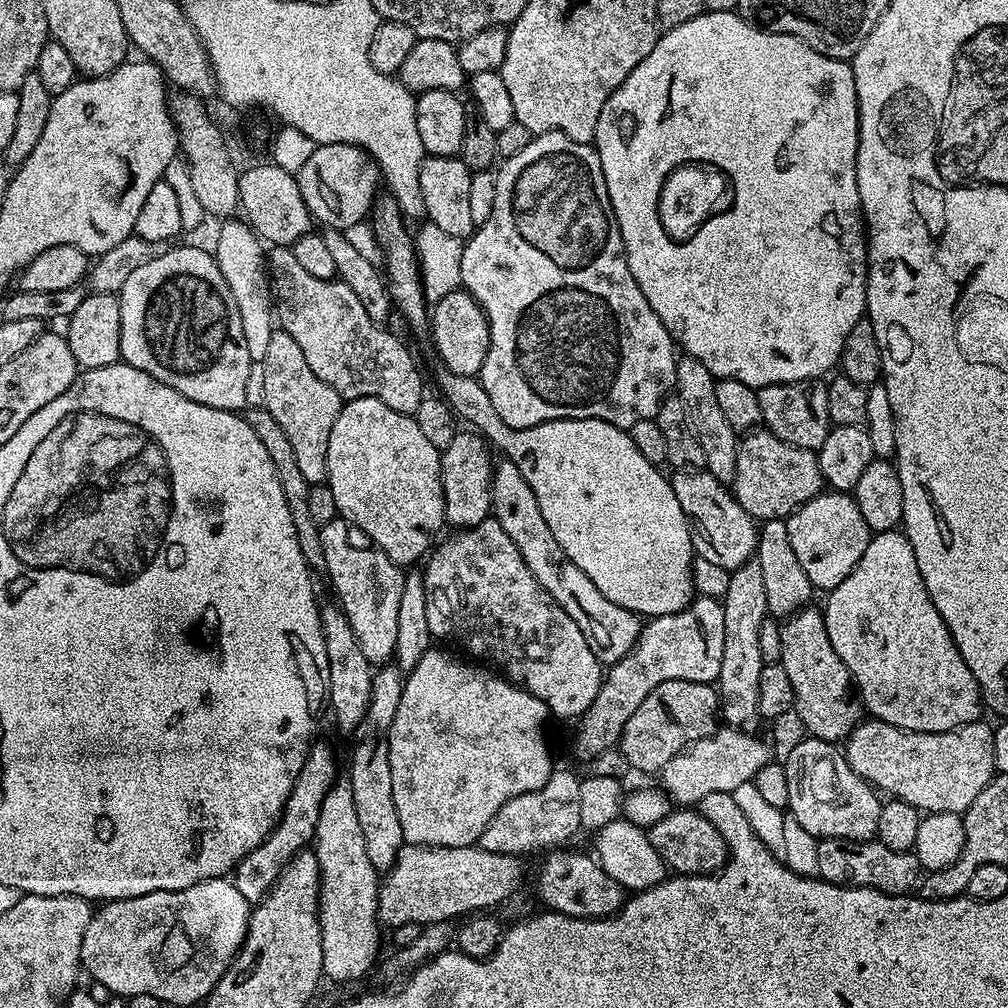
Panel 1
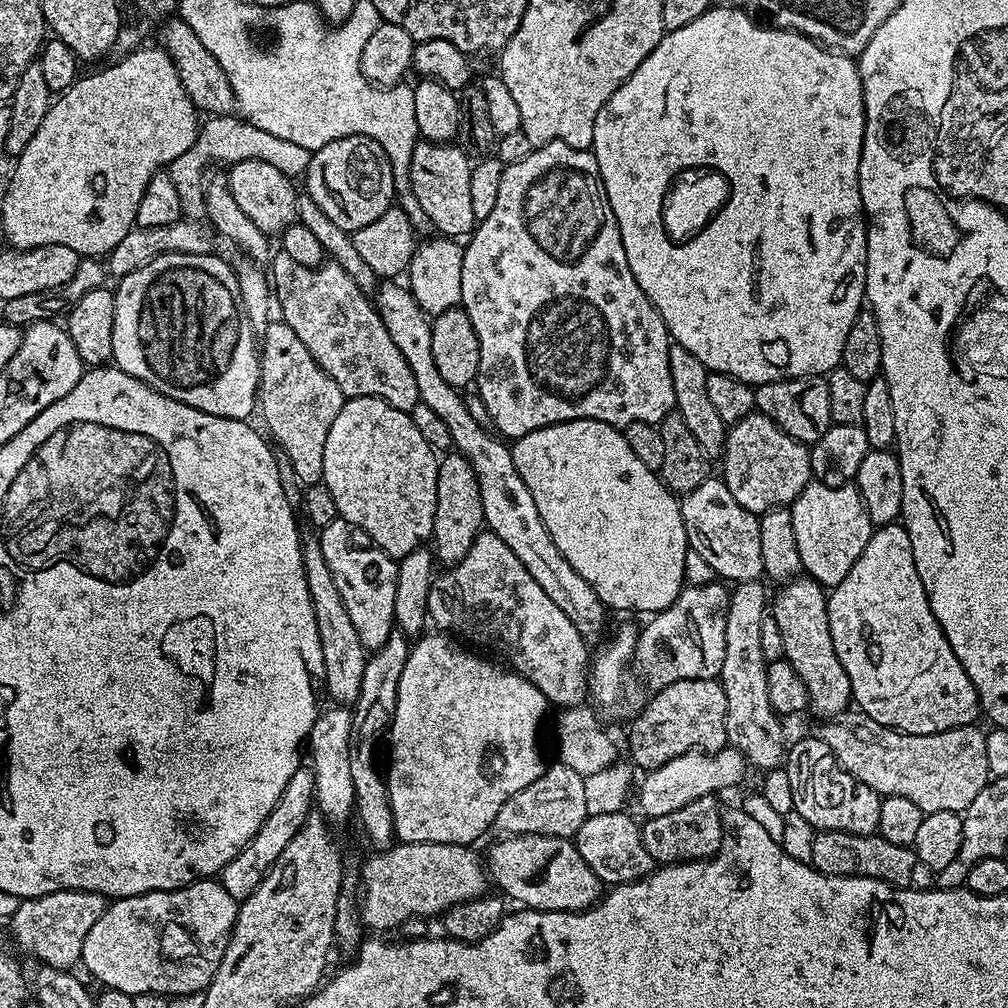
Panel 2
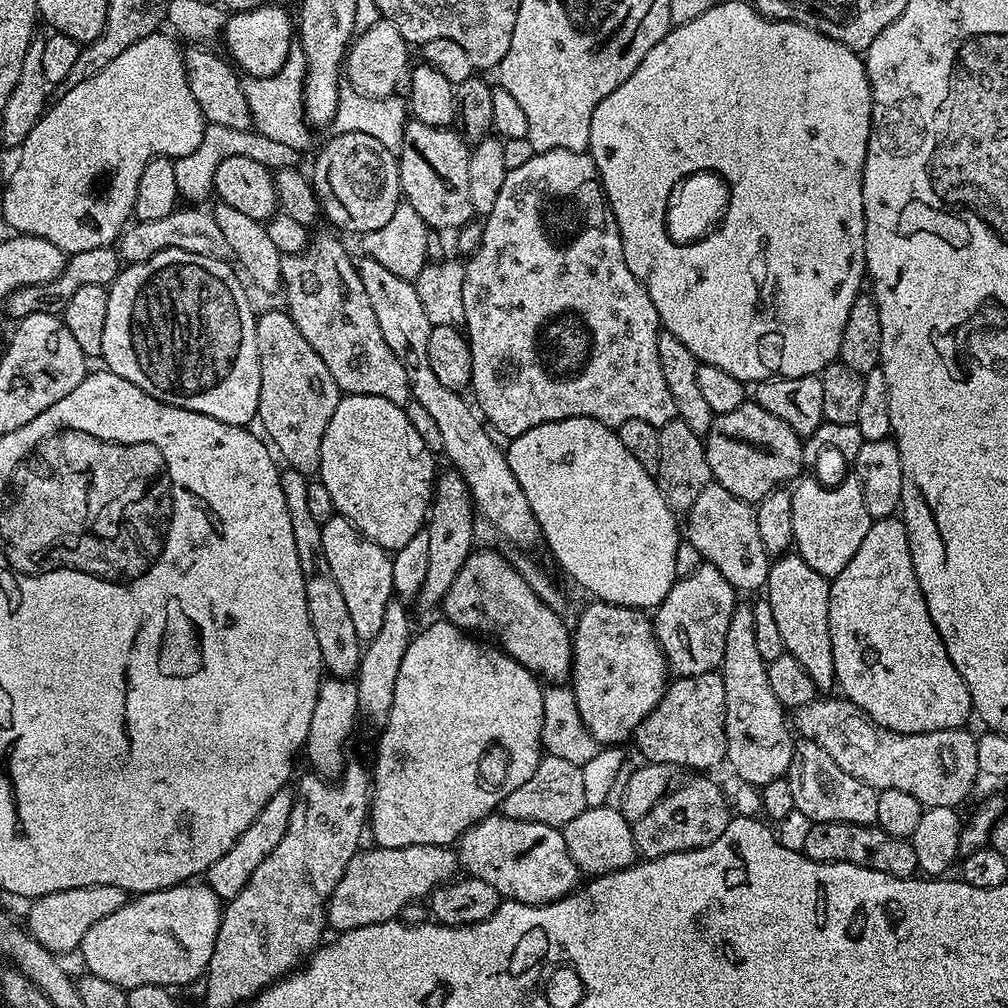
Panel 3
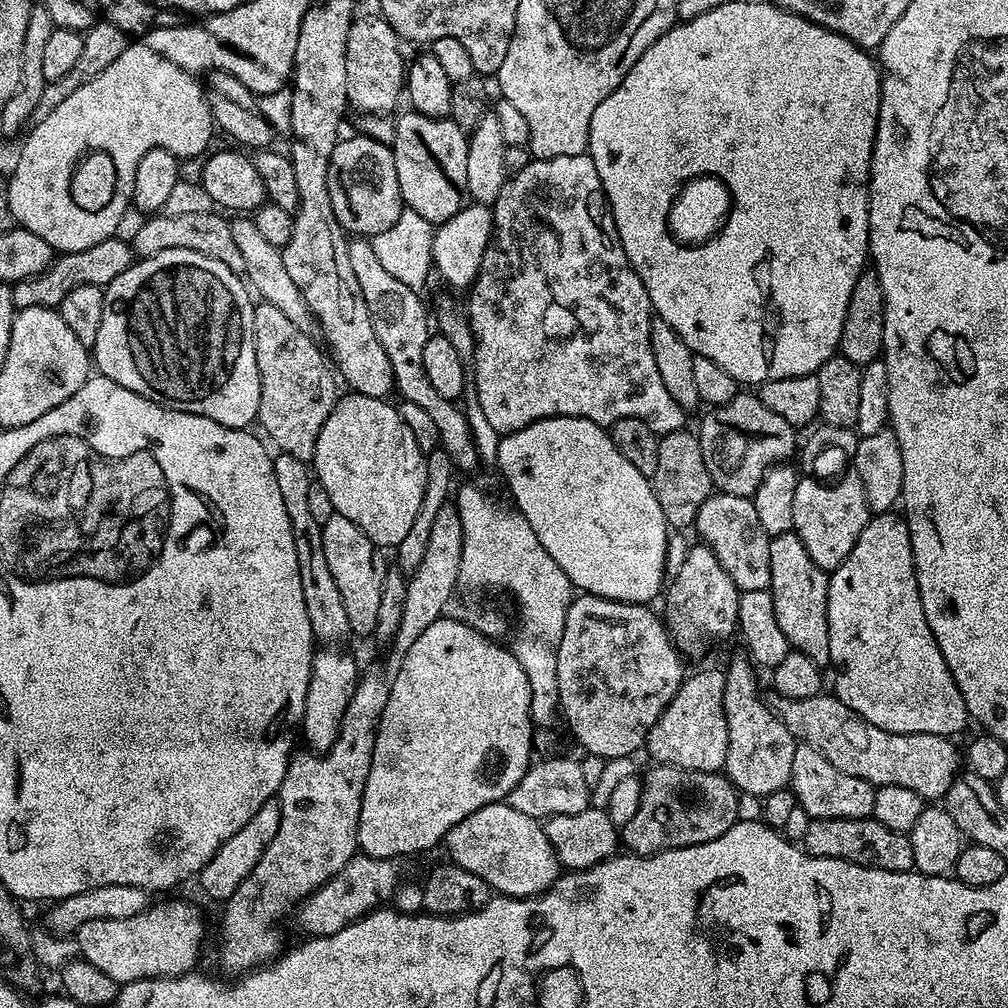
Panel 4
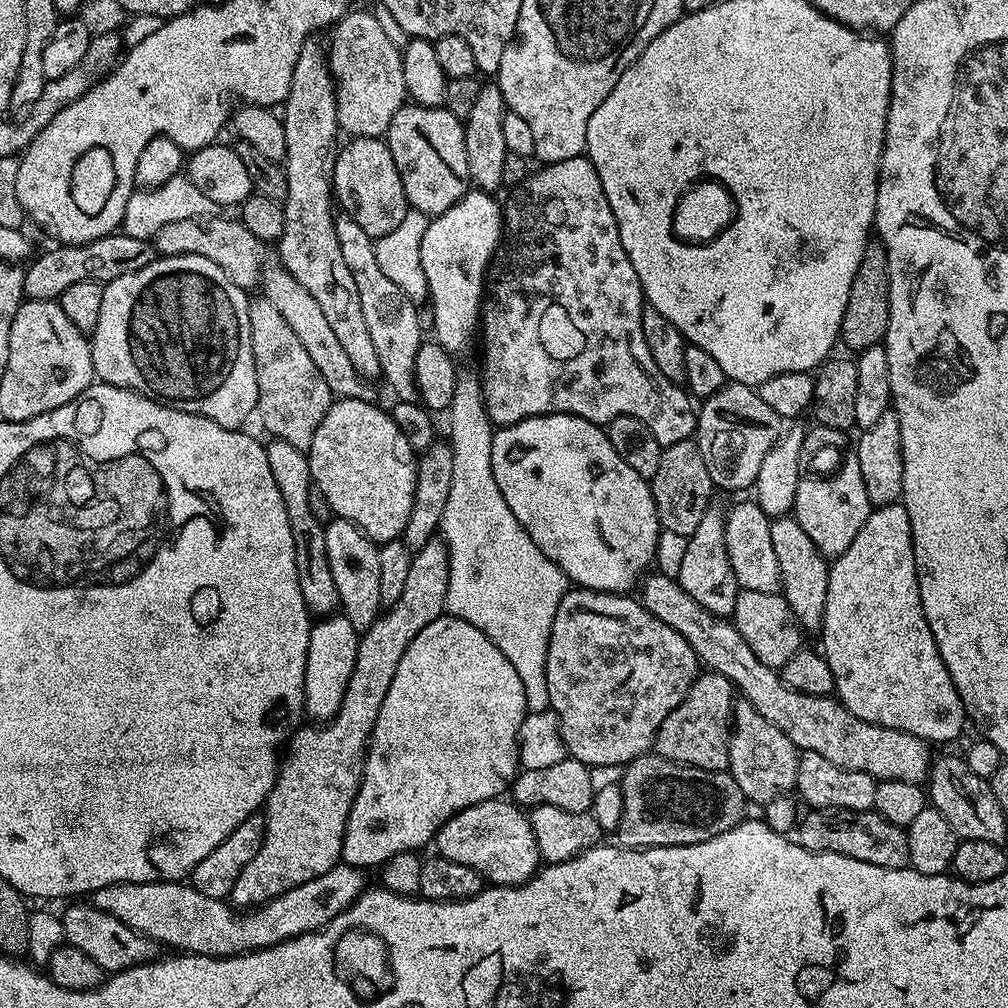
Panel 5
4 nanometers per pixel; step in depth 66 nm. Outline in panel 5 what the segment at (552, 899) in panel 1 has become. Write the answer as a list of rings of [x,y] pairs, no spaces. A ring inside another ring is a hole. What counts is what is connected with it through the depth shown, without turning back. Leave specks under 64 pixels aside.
[[[508,798],[478,802],[454,813],[436,831],[434,848],[439,855],[450,858],[450,862],[462,862],[462,866],[478,870],[478,874],[492,886],[527,884],[542,864],[531,819],[523,807]]]

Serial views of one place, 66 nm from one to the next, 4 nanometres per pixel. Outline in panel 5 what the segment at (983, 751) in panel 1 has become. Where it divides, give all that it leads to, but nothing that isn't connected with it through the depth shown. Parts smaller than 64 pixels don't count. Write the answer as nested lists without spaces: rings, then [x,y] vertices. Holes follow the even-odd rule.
[[[645,575],[638,588],[638,599],[644,609],[654,614],[654,618],[666,622],[666,626],[678,630],[678,634],[690,642],[697,661],[705,669],[725,676],[733,689],[748,700],[754,710],[766,718],[766,722],[778,726],[778,730],[782,730],[782,734],[786,734],[786,738],[790,738],[800,752],[822,754],[822,758],[834,762],[834,766],[865,772],[878,782],[897,780],[923,785],[927,781],[934,759],[933,749],[927,740],[859,720],[832,696],[811,696],[786,686],[777,669],[766,666],[766,662],[758,662],[754,650],[750,650],[746,638],[738,634],[731,619],[716,616],[694,602],[671,575],[652,575]]]

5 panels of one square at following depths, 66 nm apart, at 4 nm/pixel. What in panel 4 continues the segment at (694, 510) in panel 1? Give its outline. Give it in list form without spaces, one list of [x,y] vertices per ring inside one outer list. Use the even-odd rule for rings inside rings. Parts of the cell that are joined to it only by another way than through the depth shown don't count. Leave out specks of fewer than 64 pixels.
[[[717,491],[702,502],[702,510],[698,510],[698,518],[694,525],[699,539],[708,545],[710,550],[722,562],[722,570],[730,574],[734,586],[741,592],[768,588],[770,582],[770,546],[766,530],[762,530],[762,522],[758,522],[758,510],[754,510],[754,502],[747,496],[735,496]]]

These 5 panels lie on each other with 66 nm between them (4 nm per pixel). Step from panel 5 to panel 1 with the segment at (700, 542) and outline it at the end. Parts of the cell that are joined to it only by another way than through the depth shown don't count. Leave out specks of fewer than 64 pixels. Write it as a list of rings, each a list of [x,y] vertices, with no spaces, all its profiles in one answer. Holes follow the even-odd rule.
[[[697,595],[682,610],[653,616],[643,625],[636,645],[603,673],[600,689],[590,706],[579,717],[572,748],[576,756],[590,762],[620,743],[620,735],[642,698],[662,682],[702,682],[715,685],[722,670],[722,645],[726,643],[724,606],[720,600]]]

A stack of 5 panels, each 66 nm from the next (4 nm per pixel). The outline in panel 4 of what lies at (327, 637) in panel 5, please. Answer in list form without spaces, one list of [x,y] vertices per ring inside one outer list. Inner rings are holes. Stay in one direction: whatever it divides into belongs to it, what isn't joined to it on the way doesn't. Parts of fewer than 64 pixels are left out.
[[[328,646],[317,651],[312,658],[312,673],[310,674],[310,686],[306,686],[306,706],[300,719],[299,731],[304,732],[304,740],[311,751],[319,754],[328,752],[330,746],[340,733],[340,727],[346,714],[346,706],[350,706],[350,698],[354,698],[358,671],[356,672],[356,660],[348,652],[339,652],[336,646]]]

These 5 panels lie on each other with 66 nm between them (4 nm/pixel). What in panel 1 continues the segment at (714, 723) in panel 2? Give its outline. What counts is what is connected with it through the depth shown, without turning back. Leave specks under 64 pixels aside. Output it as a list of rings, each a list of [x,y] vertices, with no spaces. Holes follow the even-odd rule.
[[[662,682],[642,698],[642,706],[630,714],[620,735],[618,751],[629,769],[659,773],[678,753],[684,752],[694,742],[713,736],[721,715],[717,689],[702,682]]]

